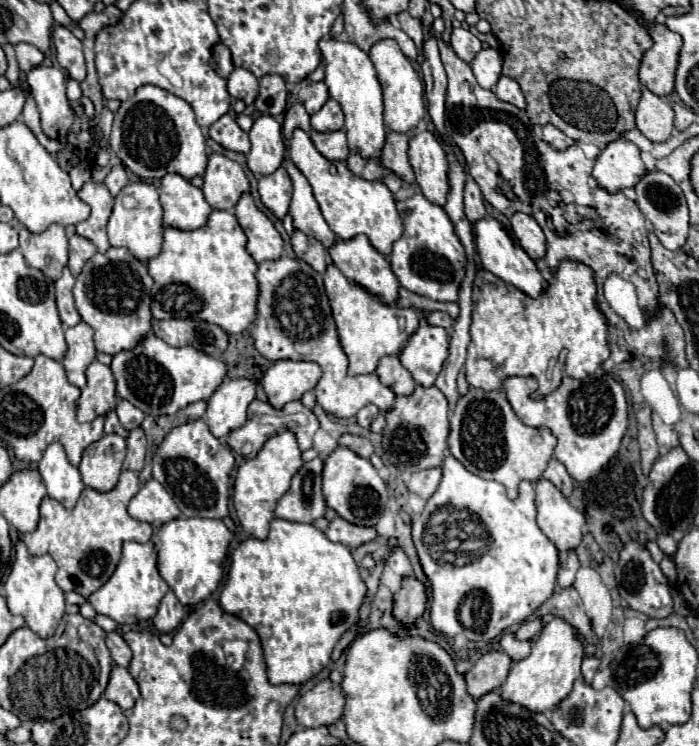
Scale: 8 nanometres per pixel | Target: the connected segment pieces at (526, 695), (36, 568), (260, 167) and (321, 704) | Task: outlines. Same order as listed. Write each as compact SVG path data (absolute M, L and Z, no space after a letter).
M554 618L542 628L540 638L532 642L532 654L510 668L510 674L500 688L500 696L506 702L514 702L532 712L552 712L570 694L574 680L580 678L582 658L584 646L576 638L572 626L562 618Z
M22 540L16 542L16 560L12 564L12 572L8 580L4 582L6 602L10 612L24 616L26 626L36 634L40 634L42 638L48 638L56 632L66 606L64 592L60 590L60 586L56 586L54 574L56 574L56 562L52 556L32 556Z
M258 116L248 132L250 152L248 168L254 174L272 174L284 160L284 138L282 126L272 116Z
M324 680L298 700L296 720L306 728L330 726L342 718L344 704L346 698L342 694L342 686L332 680Z

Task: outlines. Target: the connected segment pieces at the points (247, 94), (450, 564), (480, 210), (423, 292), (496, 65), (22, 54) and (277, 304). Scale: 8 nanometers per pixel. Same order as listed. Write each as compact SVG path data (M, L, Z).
M234 68L228 76L228 92L236 100L244 100L246 104L254 104L258 94L258 78L244 68Z
M448 456L442 464L442 482L438 486L438 490L428 498L426 508L422 514L414 516L412 520L412 540L422 564L422 570L426 574L426 578L430 580L430 588L432 588L432 604L430 604L430 622L434 626L434 630L438 630L440 634L454 638L456 634L464 634L468 640L484 640L484 642L492 642L494 638L498 638L506 628L524 622L528 616L532 616L554 592L556 586L556 572L558 572L558 550L556 546L544 536L544 532L538 528L536 524L536 506L534 506L534 488L530 482L522 482L520 484L520 494L516 500L510 500L506 496L506 490L502 484L492 482L492 480L484 480L472 472L468 472L454 456Z
M468 178L466 186L464 186L464 214L466 214L466 218L470 220L472 226L480 218L486 216L486 208L484 208L484 200L482 200L480 188L478 188L478 184L472 178Z
M422 194L398 202L398 212L404 222L404 234L394 242L394 250L390 254L392 272L404 288L420 296L438 302L458 302L458 292L466 272L466 252L454 234L448 214Z
M494 48L480 50L472 60L472 72L482 88L494 88L500 74L502 74L502 58L500 52Z
M22 42L22 44L16 44L16 58L18 58L22 74L28 74L32 68L42 64L44 54L36 46Z
M282 256L274 262L262 262L256 272L260 284L256 328L250 330L256 348L268 360L310 360L322 368L322 378L313 392L316 402L336 418L352 418L366 404L376 404L382 412L392 408L394 392L384 386L376 374L348 376L348 358L340 346L332 310L324 292L322 274L306 262Z

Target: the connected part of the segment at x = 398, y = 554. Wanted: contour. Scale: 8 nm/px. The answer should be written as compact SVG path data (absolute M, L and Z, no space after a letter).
M394 548L394 550L392 550L392 554L388 556L388 566L390 566L398 576L402 576L402 578L412 574L412 566L410 566L404 550L400 550L400 548Z

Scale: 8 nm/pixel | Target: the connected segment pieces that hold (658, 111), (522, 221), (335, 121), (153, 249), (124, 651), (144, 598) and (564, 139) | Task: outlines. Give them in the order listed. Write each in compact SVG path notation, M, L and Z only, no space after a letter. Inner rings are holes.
M642 88L642 98L636 106L636 128L652 142L666 142L674 130L672 106L648 88Z
M516 212L510 218L514 236L518 240L518 244L524 248L524 252L532 258L532 260L540 260L546 254L546 236L542 232L542 228L538 226L538 222L522 212Z
M328 98L328 102L312 116L312 128L318 132L342 130L342 126L344 126L344 114L334 98Z
M148 182L128 184L116 196L114 210L108 222L110 246L124 246L136 260L148 264L162 250L162 232L164 232L164 222L162 222L162 206L158 200L158 190Z
M110 632L106 636L106 644L110 648L110 654L112 654L112 660L118 664L118 666L128 666L130 660L132 660L132 650L130 646L124 642L124 638L118 634L118 632Z
M124 542L122 558L118 562L116 572L88 600L96 608L98 614L110 616L118 624L134 624L138 620L154 618L154 614L156 614L156 610L160 606L160 600L164 598L166 592L168 592L168 584L164 582L164 578L158 572L156 546L152 542L146 542L146 544Z
M552 124L544 126L544 128L542 128L542 134L544 134L544 140L546 140L552 148L556 148L556 150L566 150L568 146L574 146L574 144L576 144L576 142L566 136L564 132L556 130Z

